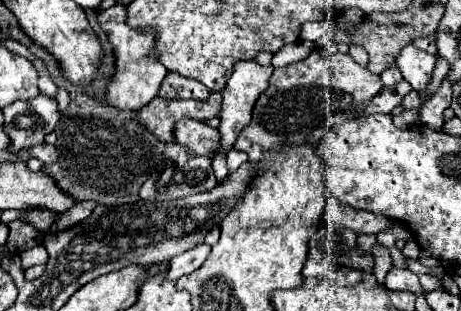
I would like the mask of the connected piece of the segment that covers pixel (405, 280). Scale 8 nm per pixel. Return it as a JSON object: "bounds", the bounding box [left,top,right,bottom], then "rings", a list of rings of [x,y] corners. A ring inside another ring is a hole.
{"bounds":[384,267,422,293],"rings":[[[392,267],[388,271],[384,285],[388,289],[406,289],[406,291],[412,291],[412,293],[420,293],[422,291],[416,273],[408,271],[408,269],[396,269],[396,267]]]}

